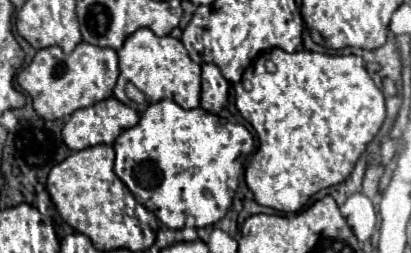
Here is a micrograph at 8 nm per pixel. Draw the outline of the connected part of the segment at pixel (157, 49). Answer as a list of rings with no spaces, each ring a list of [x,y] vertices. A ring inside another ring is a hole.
[[[140,28],[132,36],[128,36],[124,46],[118,50],[118,58],[120,58],[120,76],[118,76],[118,84],[114,88],[114,96],[120,102],[124,102],[126,106],[134,108],[136,112],[140,112],[140,104],[126,98],[126,94],[124,94],[126,82],[132,82],[146,96],[148,104],[160,102],[164,98],[170,98],[188,110],[196,108],[200,104],[200,64],[190,60],[188,52],[180,40],[176,40],[172,36],[158,38],[152,30]]]

